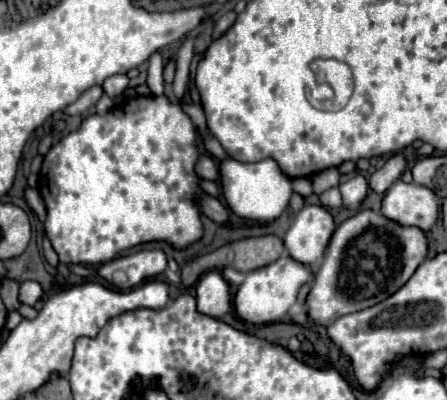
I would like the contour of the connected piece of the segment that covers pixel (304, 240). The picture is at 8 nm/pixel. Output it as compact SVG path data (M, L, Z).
M307 204L295 216L283 242L291 258L303 264L315 264L323 258L327 242L335 232L335 220L323 206Z

